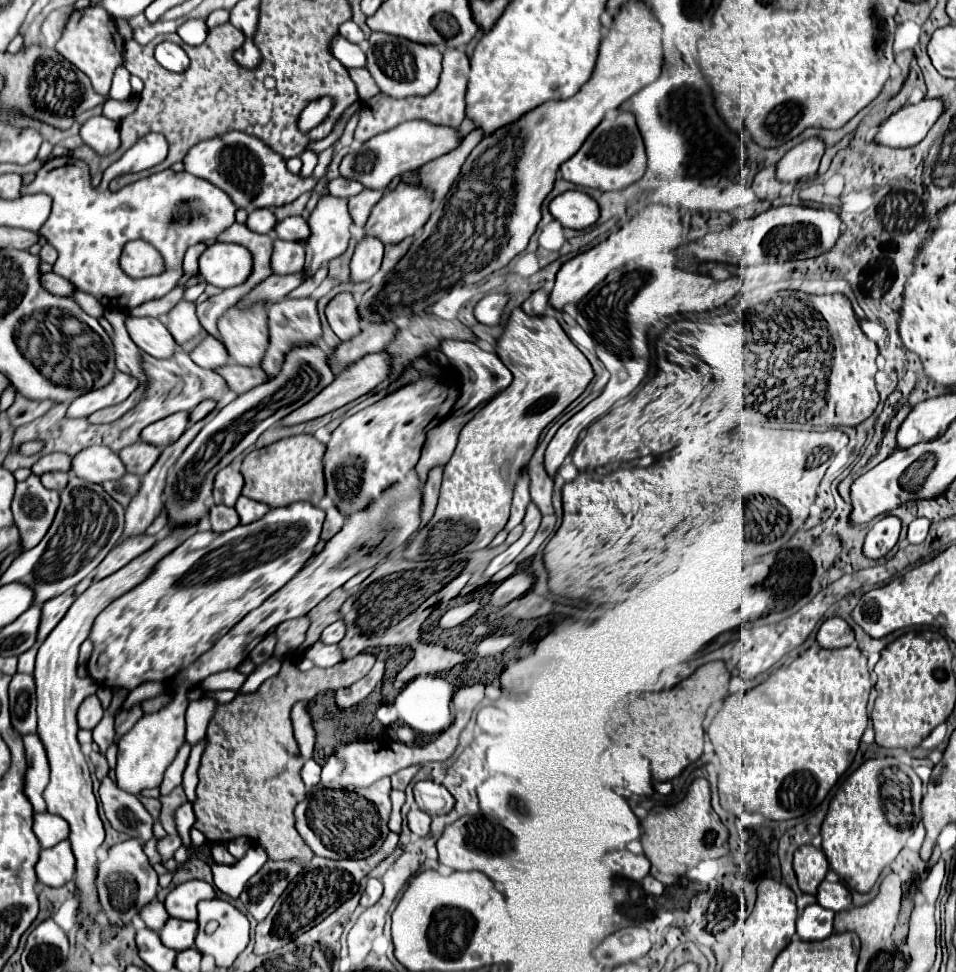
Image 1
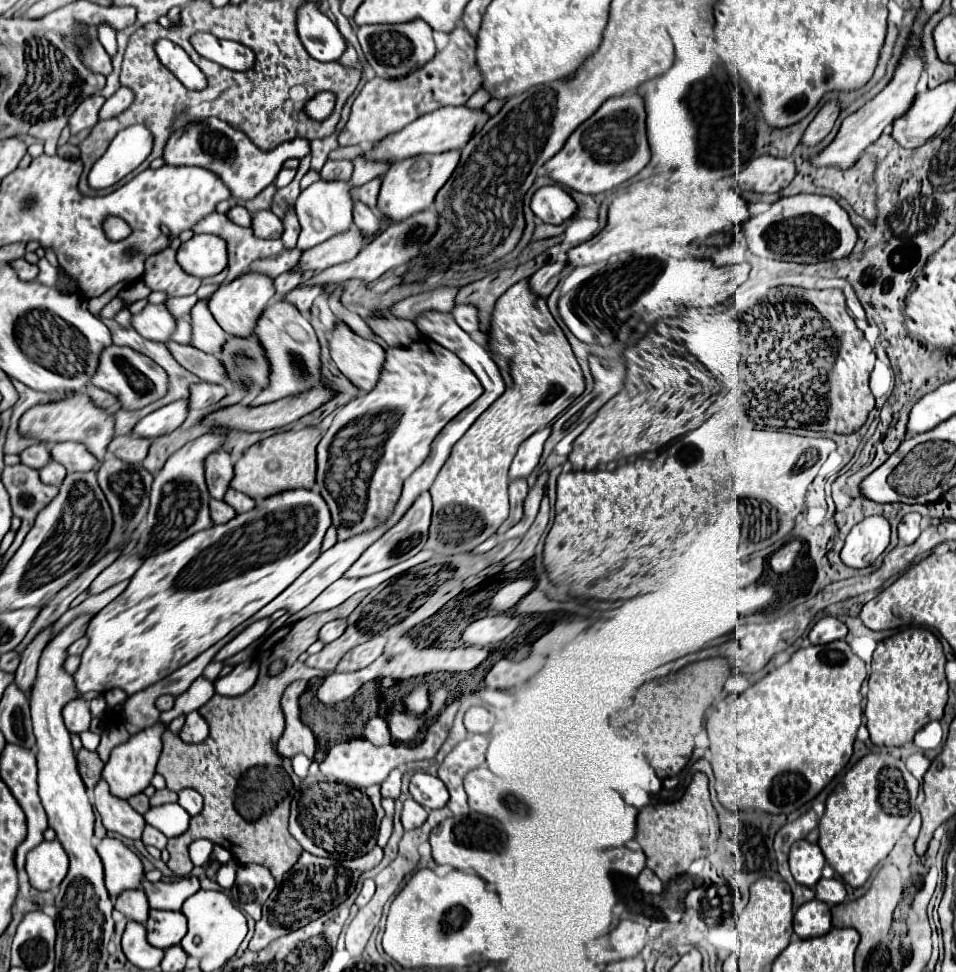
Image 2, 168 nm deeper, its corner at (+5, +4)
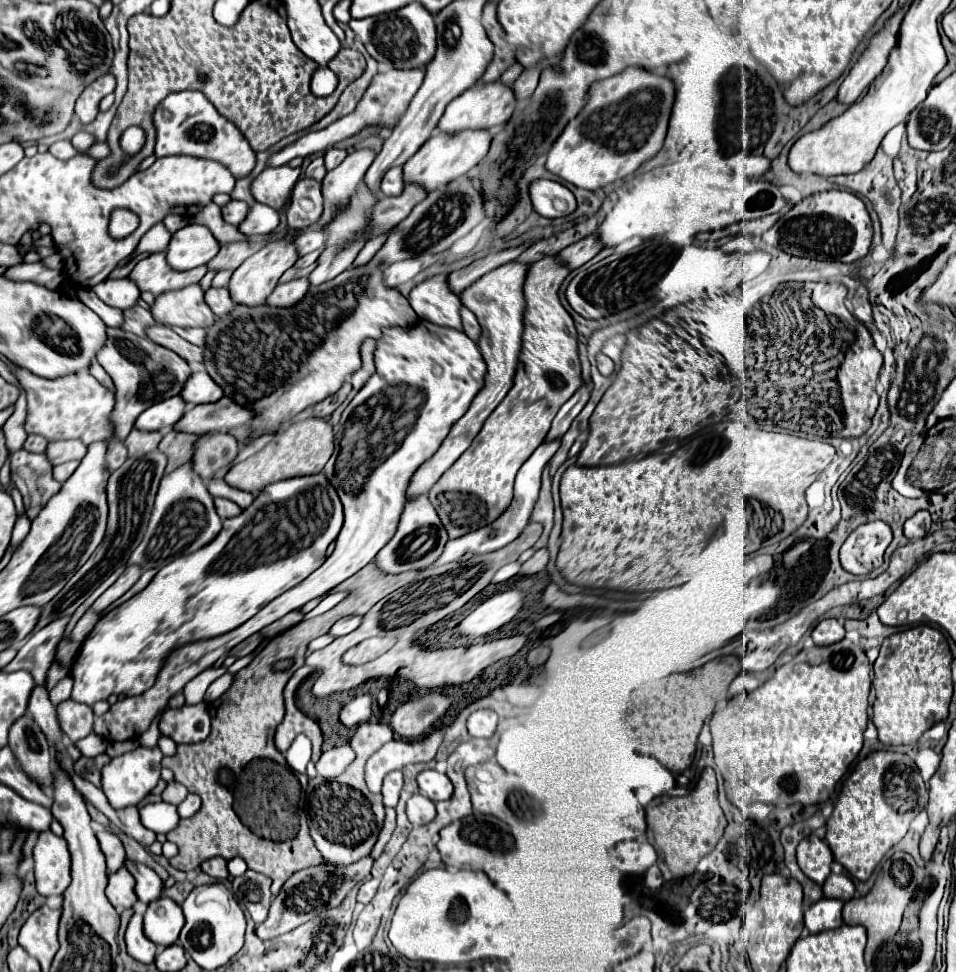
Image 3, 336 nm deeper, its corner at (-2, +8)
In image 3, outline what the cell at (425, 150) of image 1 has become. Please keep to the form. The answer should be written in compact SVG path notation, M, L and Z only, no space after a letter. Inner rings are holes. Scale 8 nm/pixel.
M501 82L477 84L447 104L447 110L439 120L437 130L445 134L457 134L463 130L489 130L493 126L505 124L507 118L511 118L513 110L515 110L515 96L509 86L503 86Z

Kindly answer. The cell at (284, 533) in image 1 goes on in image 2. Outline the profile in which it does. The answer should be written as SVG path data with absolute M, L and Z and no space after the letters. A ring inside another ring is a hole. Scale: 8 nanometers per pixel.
M298 488L298 490L284 490L284 492L278 492L274 496L268 496L260 502L256 502L256 506L246 512L246 514L238 514L236 518L232 518L230 522L226 524L218 524L218 526L212 526L208 530L202 530L200 534L194 534L192 538L180 542L180 546L174 546L172 550L164 552L164 554L158 554L156 558L148 558L148 562L144 562L138 572L134 574L130 586L114 600L110 602L104 610L100 610L88 624L88 630L86 630L86 638L88 638L88 646L86 650L82 652L82 658L80 658L80 666L78 670L72 674L74 678L74 684L76 684L76 692L78 696L82 698L84 694L88 692L108 692L112 688L120 688L124 690L128 696L140 692L140 690L146 690L148 686L160 682L162 678L170 676L172 672L176 672L178 668L182 668L184 664L192 662L196 656L200 656L204 650L208 650L210 646L214 646L218 640L222 640L228 632L232 632L236 626L240 626L244 620L252 618L260 608L264 608L268 602L272 602L280 592L284 592L318 556L320 556L320 544L322 544L322 538L326 534L326 530L330 528L332 524L332 518L330 518L330 510L328 510L328 504L324 502L324 498L312 490L306 490L306 488Z

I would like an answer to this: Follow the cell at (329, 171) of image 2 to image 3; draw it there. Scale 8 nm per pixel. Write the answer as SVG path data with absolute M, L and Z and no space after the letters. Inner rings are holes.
M329 148L325 154L325 168L333 170L335 166L339 166L339 162L343 162L343 158L347 156L347 150L337 150L337 148Z

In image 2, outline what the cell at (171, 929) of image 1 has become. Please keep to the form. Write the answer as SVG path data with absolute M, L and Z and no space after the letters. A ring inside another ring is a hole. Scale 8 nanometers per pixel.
M150 910L146 920L148 942L156 948L170 948L180 942L186 934L186 918L182 912L172 910Z

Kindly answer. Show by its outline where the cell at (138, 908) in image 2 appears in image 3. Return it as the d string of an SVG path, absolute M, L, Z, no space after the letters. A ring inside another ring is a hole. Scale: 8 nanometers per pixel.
M127 868L109 876L107 894L109 894L109 900L113 906L121 906L123 910L135 906L135 902L137 902L135 878L131 876L131 872Z

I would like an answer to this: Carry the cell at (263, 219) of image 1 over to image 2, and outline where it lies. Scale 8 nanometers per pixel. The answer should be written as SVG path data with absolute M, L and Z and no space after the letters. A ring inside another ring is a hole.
M232 206L226 216L228 216L232 222L236 222L238 226L244 226L244 228L248 228L250 222L252 222L250 212L248 212L246 208L242 208L242 206Z

